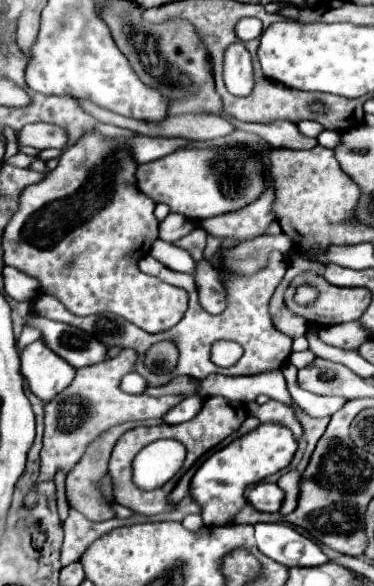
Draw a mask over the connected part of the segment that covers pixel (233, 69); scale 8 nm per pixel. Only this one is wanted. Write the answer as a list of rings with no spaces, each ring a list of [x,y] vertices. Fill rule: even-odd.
[[[232,43],[224,53],[224,83],[232,95],[250,95],[252,79],[252,59],[244,43]]]

